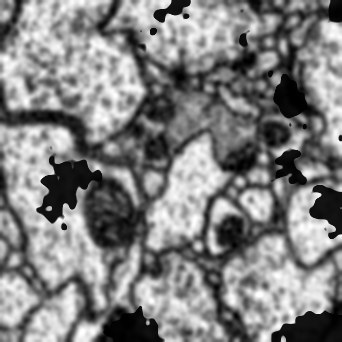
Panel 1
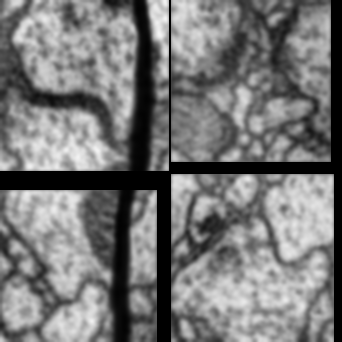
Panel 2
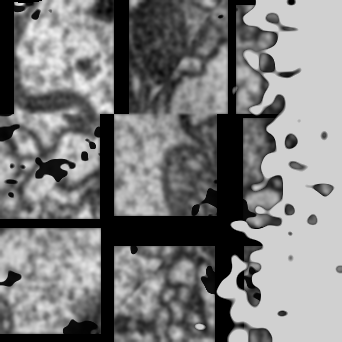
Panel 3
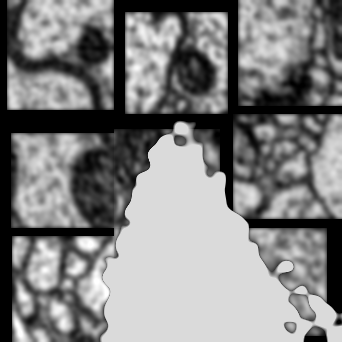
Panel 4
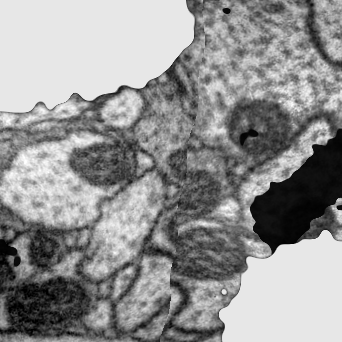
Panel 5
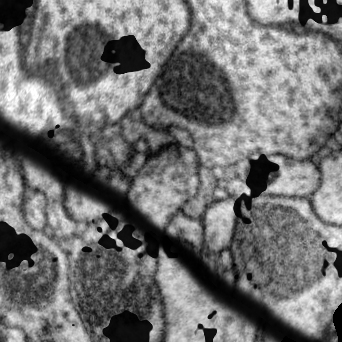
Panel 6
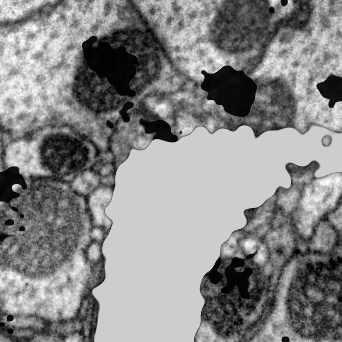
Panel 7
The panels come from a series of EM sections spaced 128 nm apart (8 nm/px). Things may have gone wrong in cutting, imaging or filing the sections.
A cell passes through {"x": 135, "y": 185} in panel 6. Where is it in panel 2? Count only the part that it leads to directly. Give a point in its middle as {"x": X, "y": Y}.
{"x": 66, "y": 335}

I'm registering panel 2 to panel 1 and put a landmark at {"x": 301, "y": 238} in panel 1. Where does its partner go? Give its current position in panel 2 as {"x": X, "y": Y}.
{"x": 276, "y": 241}

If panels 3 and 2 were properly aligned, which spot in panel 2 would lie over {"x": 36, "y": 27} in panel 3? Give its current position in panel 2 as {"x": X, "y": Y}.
{"x": 45, "y": 4}

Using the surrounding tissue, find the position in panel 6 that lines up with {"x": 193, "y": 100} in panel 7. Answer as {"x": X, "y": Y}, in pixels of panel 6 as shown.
{"x": 126, "y": 129}

